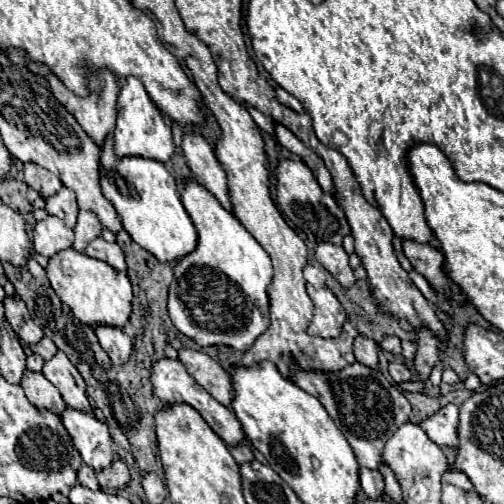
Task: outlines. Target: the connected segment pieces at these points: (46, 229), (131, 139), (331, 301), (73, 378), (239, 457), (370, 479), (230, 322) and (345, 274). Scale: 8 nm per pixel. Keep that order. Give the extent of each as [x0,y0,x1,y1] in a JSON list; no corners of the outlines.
[[34,217,74,257],[114,77,174,163],[308,285,346,337],[42,351,92,413],[230,445,254,465],[359,467,385,497],[168,181,274,351],[316,243,356,287]]

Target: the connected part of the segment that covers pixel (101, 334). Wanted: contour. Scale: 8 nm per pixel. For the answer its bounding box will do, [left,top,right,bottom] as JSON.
[94,325,132,365]

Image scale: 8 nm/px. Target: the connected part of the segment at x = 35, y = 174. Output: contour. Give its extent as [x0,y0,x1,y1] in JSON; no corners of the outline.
[24,163,64,197]

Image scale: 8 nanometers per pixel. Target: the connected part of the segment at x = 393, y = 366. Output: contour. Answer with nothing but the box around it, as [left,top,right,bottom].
[388,363,412,383]

